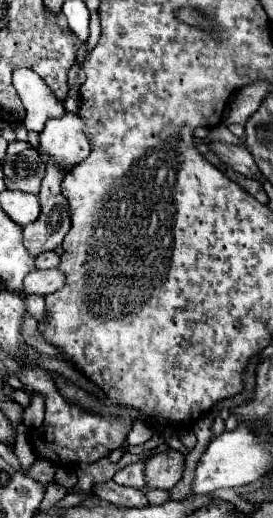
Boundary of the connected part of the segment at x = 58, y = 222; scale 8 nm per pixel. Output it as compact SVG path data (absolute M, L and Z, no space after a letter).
M46 161L46 163L48 163L46 177L38 193L42 213L34 223L24 227L26 247L34 255L40 255L44 249L56 249L58 245L62 245L62 239L72 223L68 199L62 195L60 189L66 169L56 161Z

